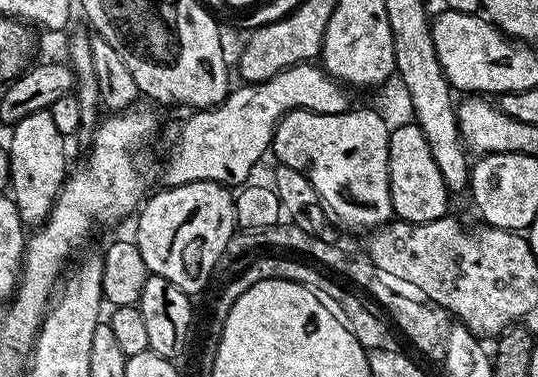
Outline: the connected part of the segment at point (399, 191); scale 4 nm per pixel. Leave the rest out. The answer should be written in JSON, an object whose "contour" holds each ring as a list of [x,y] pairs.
{"contour":[[[407,121],[391,131],[389,137],[389,193],[391,194],[392,212],[402,222],[428,223],[444,218],[448,214],[449,192],[441,177],[441,169],[437,169],[437,161],[433,161],[433,153],[429,149],[429,141],[425,141],[425,133],[421,133],[421,129],[413,121]]]}

